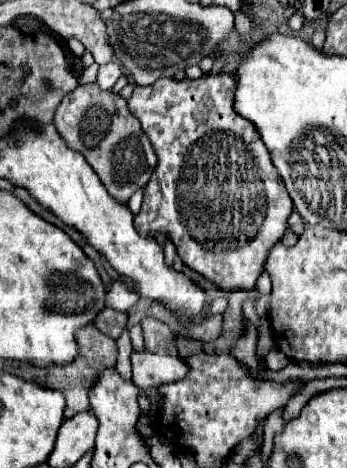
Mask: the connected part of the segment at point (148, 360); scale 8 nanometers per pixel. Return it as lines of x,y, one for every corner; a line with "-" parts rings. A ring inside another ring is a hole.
131,351
133,383
141,391
155,391
159,385
179,381
187,375
187,365
175,355
159,355
151,351

